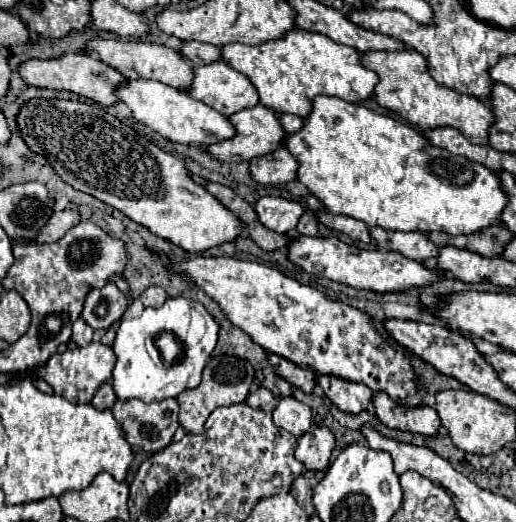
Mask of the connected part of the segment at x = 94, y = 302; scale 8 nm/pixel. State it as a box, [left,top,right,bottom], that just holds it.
[81,283,127,329]

